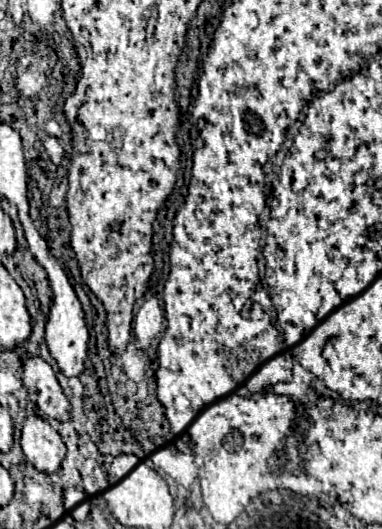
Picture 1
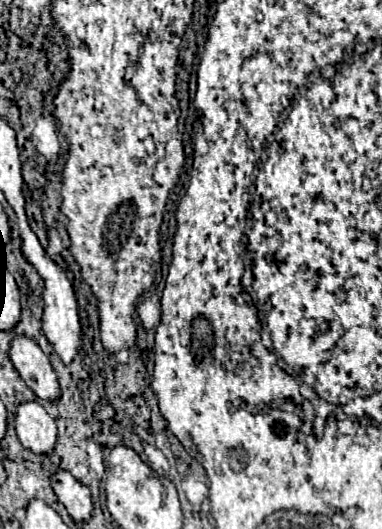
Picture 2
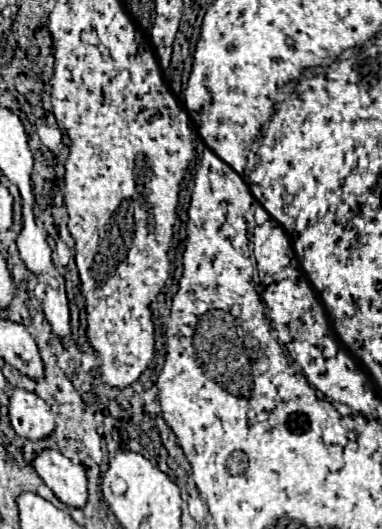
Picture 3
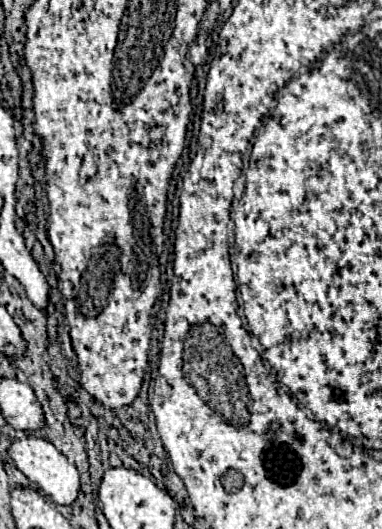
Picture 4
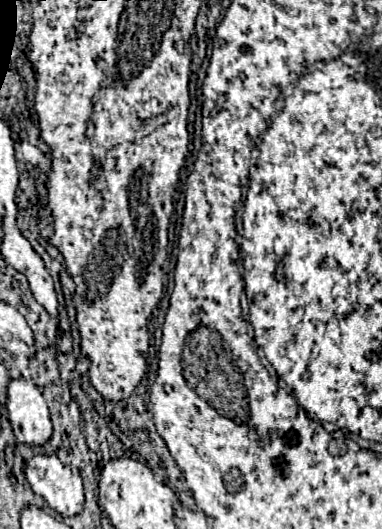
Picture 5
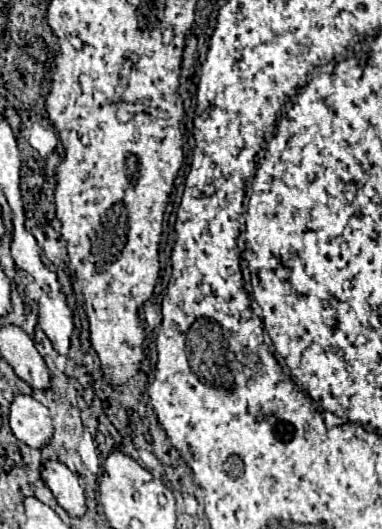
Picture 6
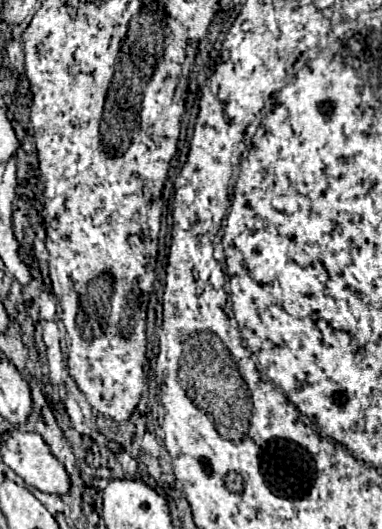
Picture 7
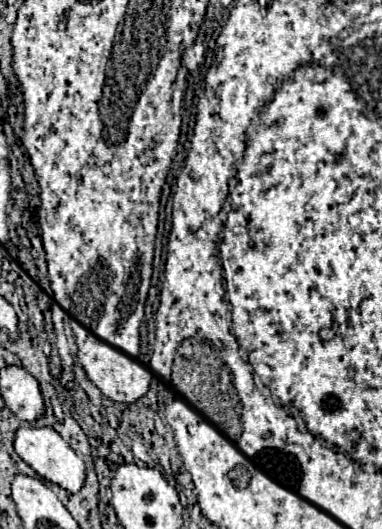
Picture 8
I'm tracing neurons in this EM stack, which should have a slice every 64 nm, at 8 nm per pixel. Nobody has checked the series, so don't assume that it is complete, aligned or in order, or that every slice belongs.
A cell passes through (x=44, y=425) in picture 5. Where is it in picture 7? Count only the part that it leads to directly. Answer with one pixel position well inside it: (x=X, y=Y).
(x=13, y=399)

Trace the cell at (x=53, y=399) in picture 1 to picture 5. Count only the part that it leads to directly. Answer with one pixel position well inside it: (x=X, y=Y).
(x=6, y=326)

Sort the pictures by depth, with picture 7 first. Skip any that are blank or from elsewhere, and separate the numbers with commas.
7, 8, 4, 5, 3, 6, 2, 1

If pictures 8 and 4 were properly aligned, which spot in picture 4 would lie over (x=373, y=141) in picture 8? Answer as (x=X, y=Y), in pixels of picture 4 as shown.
(x=375, y=138)

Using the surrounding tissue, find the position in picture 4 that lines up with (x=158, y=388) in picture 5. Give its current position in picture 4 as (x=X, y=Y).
(x=160, y=387)

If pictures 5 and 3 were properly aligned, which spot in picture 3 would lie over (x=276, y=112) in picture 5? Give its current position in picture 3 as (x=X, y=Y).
(x=266, y=117)

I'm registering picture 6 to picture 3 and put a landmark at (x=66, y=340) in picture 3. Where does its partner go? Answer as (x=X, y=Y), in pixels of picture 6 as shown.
(x=61, y=340)

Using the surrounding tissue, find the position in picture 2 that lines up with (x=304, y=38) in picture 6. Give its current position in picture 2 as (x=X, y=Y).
(x=303, y=38)

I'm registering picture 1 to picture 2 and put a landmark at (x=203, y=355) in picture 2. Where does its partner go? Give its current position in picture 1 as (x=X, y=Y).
(x=212, y=367)

